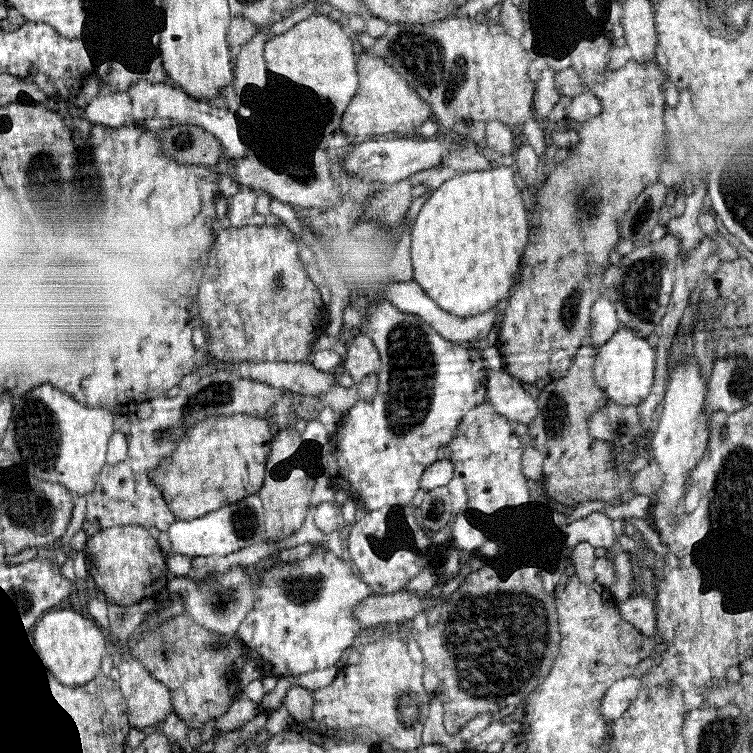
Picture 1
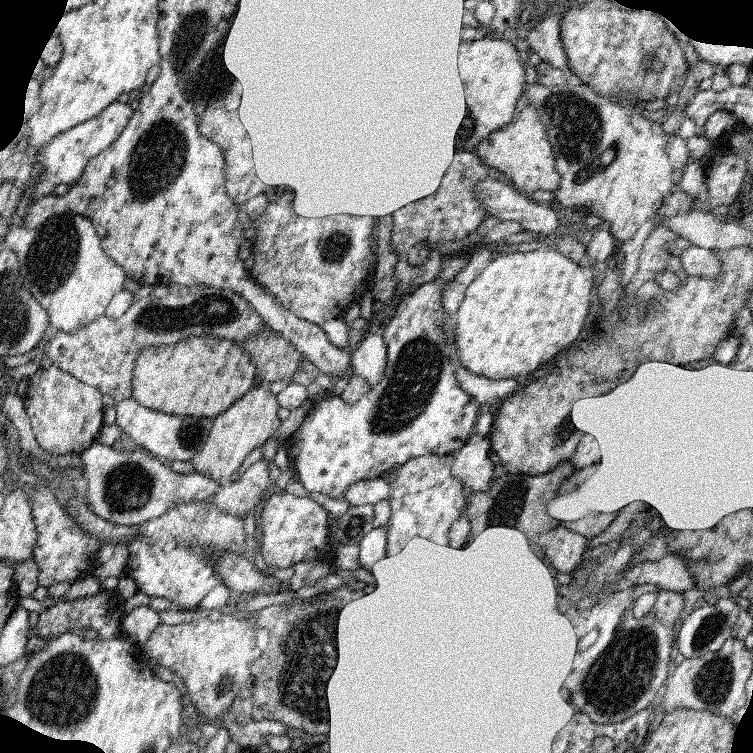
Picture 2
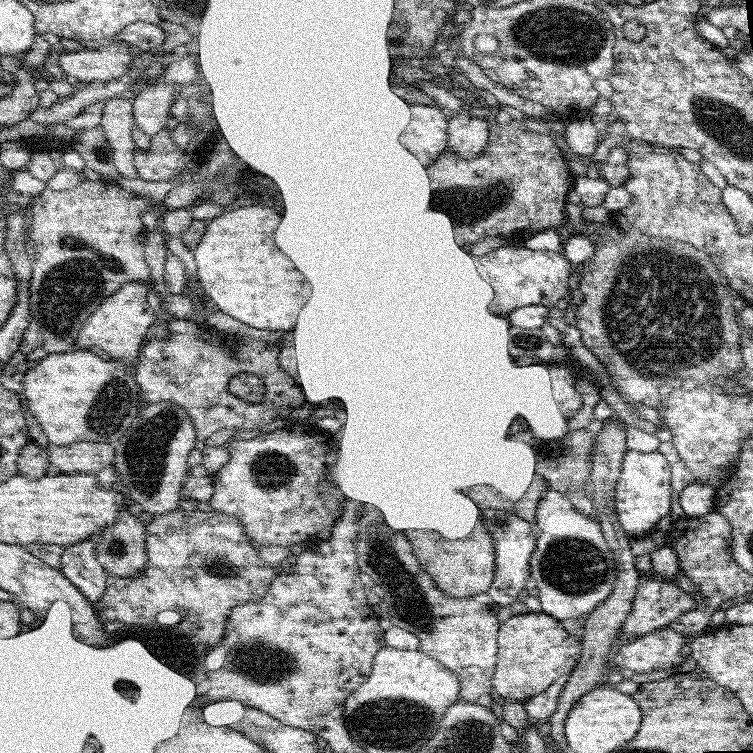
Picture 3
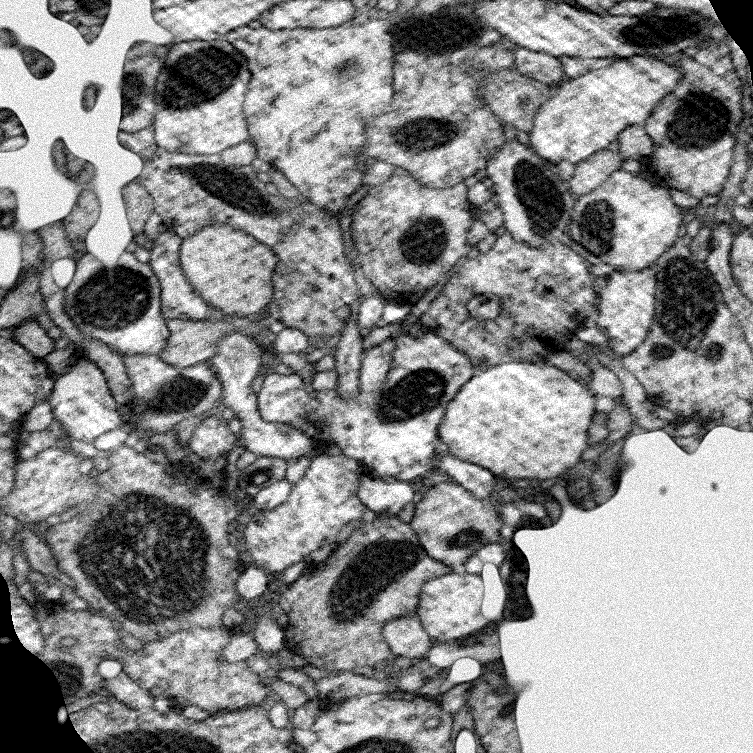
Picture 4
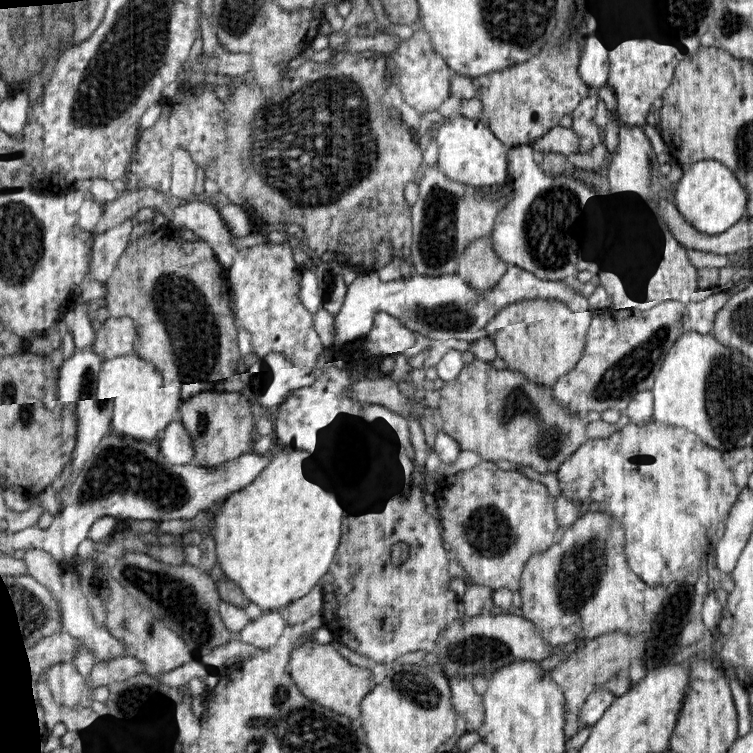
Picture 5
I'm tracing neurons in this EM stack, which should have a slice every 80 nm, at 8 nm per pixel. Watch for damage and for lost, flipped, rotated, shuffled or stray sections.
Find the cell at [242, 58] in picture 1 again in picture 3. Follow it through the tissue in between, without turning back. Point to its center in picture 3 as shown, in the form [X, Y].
[88, 457]

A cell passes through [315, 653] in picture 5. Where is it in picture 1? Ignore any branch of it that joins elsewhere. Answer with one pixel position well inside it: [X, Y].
[384, 104]

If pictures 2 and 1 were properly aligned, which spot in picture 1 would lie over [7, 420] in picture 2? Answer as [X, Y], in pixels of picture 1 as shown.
[83, 602]

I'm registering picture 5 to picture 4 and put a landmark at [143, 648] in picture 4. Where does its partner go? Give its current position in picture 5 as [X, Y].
[227, 100]

